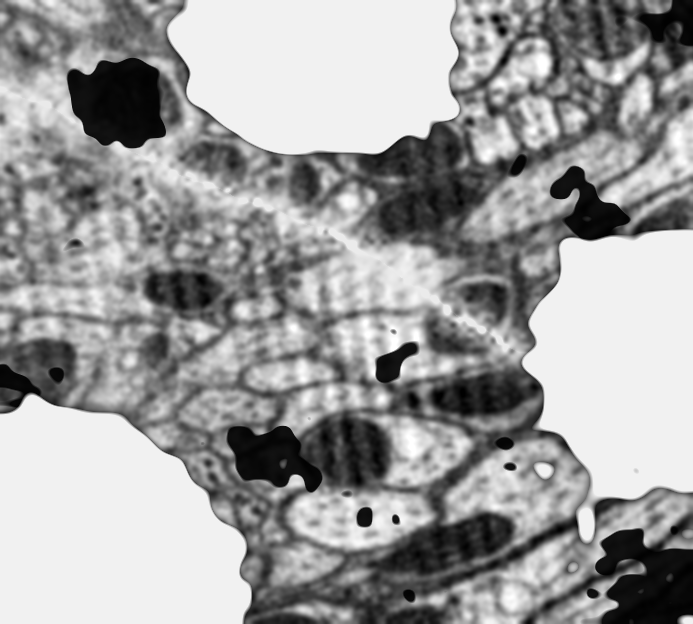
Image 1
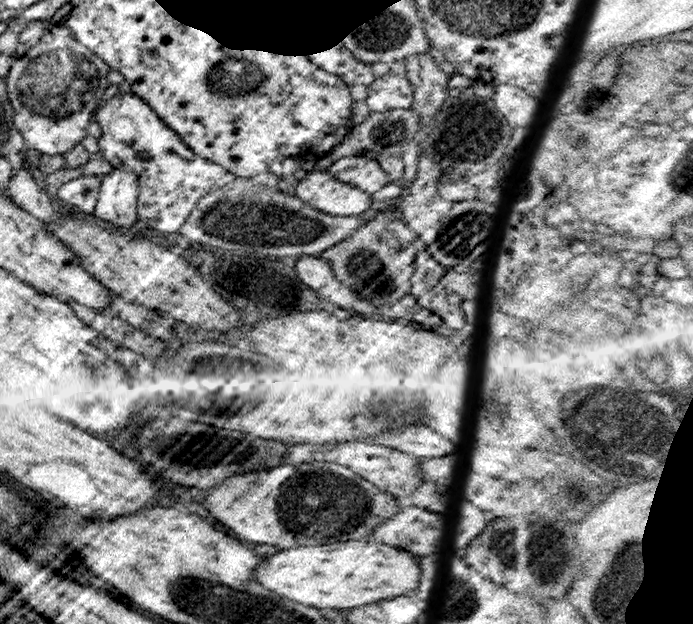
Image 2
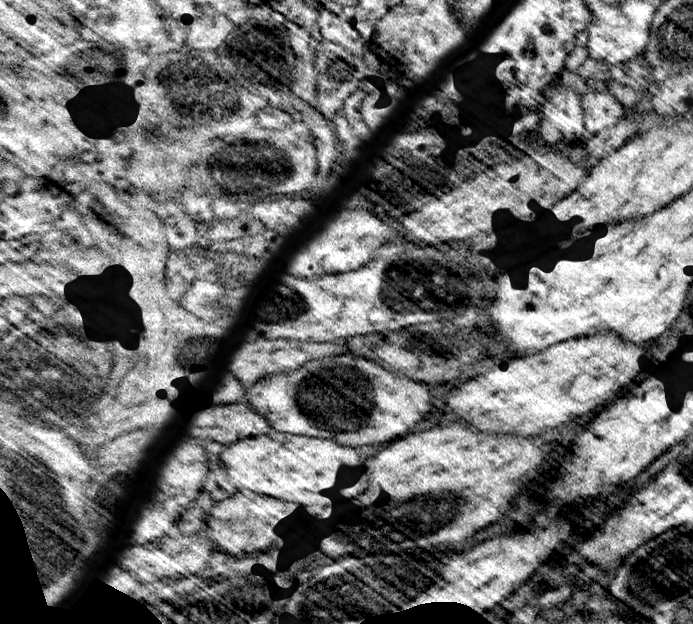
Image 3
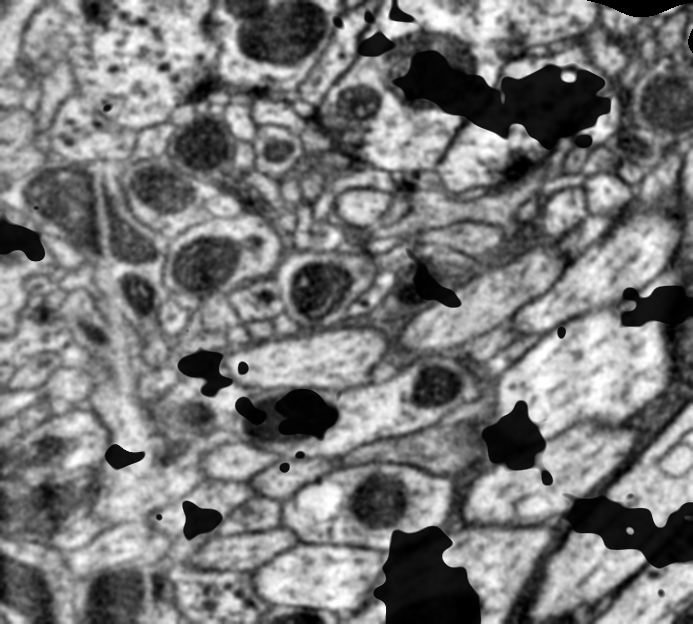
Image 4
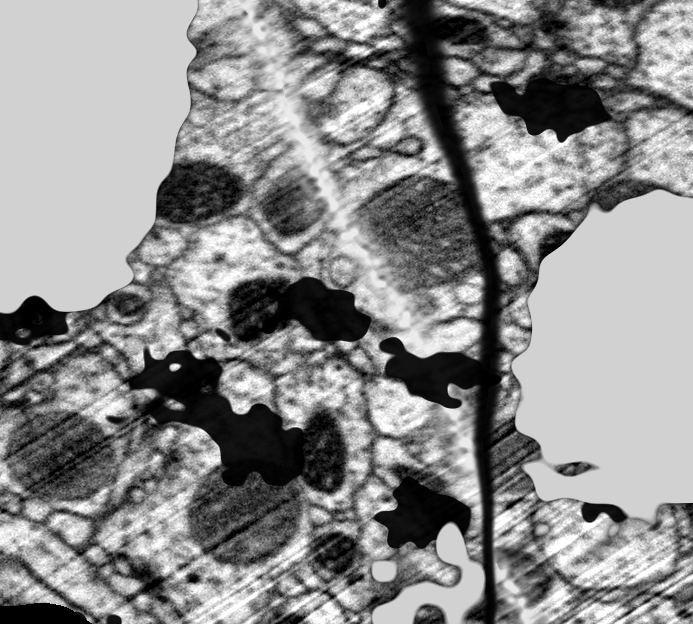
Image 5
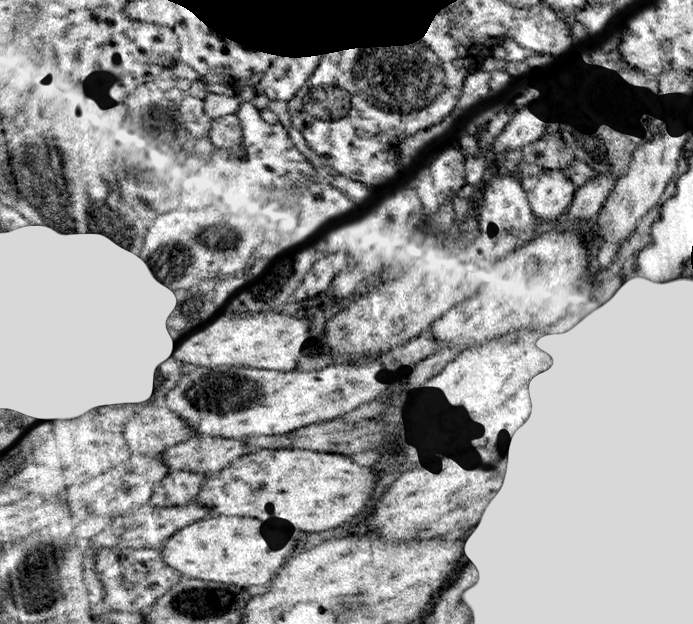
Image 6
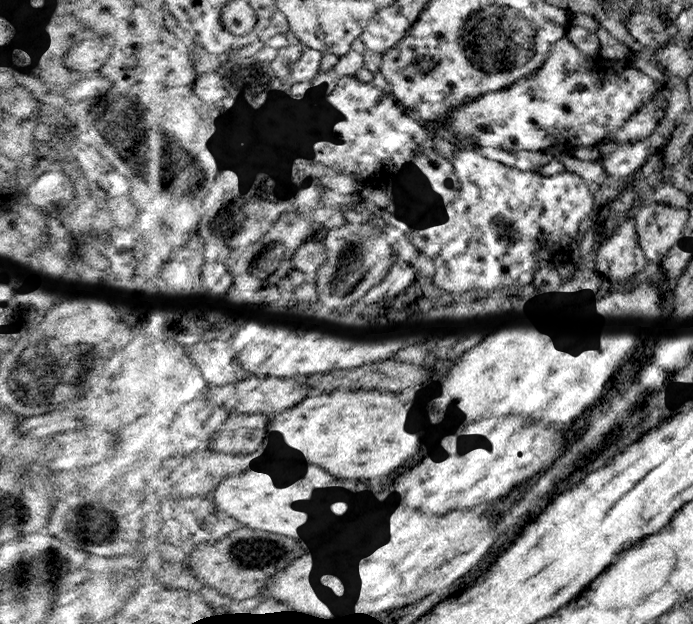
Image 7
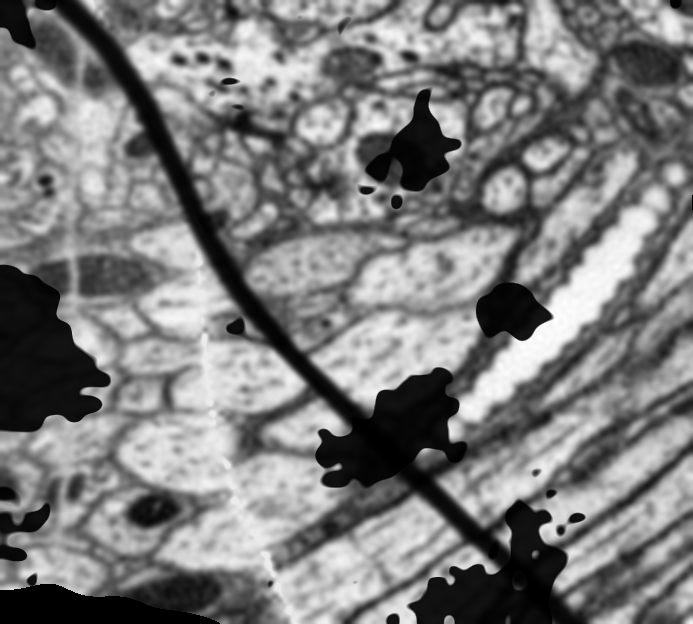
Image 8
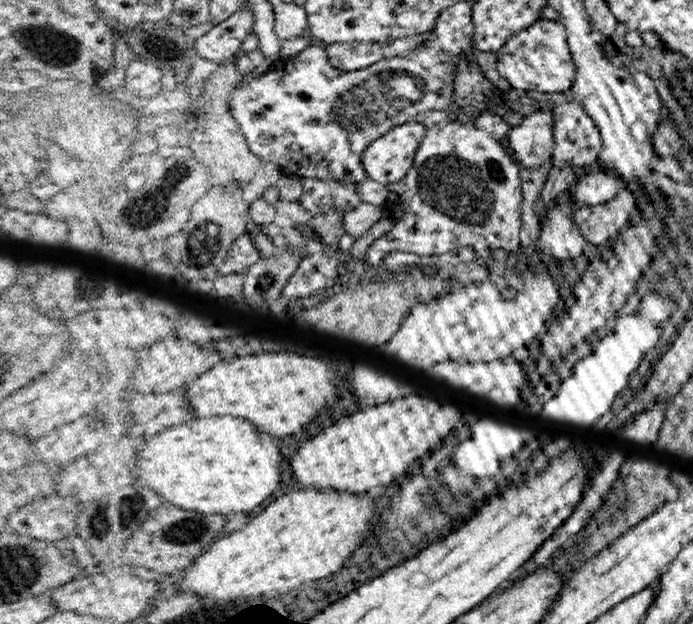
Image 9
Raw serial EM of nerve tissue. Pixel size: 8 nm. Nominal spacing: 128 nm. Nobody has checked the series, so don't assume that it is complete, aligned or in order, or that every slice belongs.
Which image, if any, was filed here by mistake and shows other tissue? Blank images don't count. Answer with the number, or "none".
5

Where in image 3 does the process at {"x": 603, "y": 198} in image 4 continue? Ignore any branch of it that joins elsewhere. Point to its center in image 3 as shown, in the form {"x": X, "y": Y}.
{"x": 601, "y": 109}

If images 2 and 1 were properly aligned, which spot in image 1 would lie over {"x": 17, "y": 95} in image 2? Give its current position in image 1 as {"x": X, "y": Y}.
{"x": 640, "y": 33}

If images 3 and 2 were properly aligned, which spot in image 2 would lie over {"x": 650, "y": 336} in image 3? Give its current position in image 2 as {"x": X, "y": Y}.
{"x": 11, "y": 427}

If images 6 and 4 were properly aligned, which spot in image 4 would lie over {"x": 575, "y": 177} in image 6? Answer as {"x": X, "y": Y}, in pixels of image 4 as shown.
{"x": 635, "y": 188}

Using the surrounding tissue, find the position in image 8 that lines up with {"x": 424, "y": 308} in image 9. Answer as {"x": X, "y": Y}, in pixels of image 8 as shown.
{"x": 360, "y": 274}

